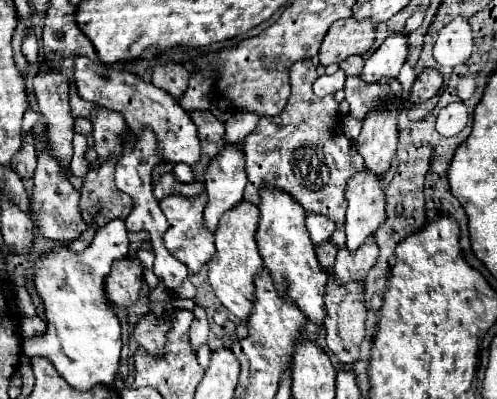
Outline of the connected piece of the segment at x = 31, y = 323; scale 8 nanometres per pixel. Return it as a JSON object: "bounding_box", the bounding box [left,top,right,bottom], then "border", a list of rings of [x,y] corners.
{"bounding_box":[20,317,47,338],"border":[[[39,317],[23,318],[20,322],[20,332],[23,338],[43,335],[47,330],[46,322]]]}

